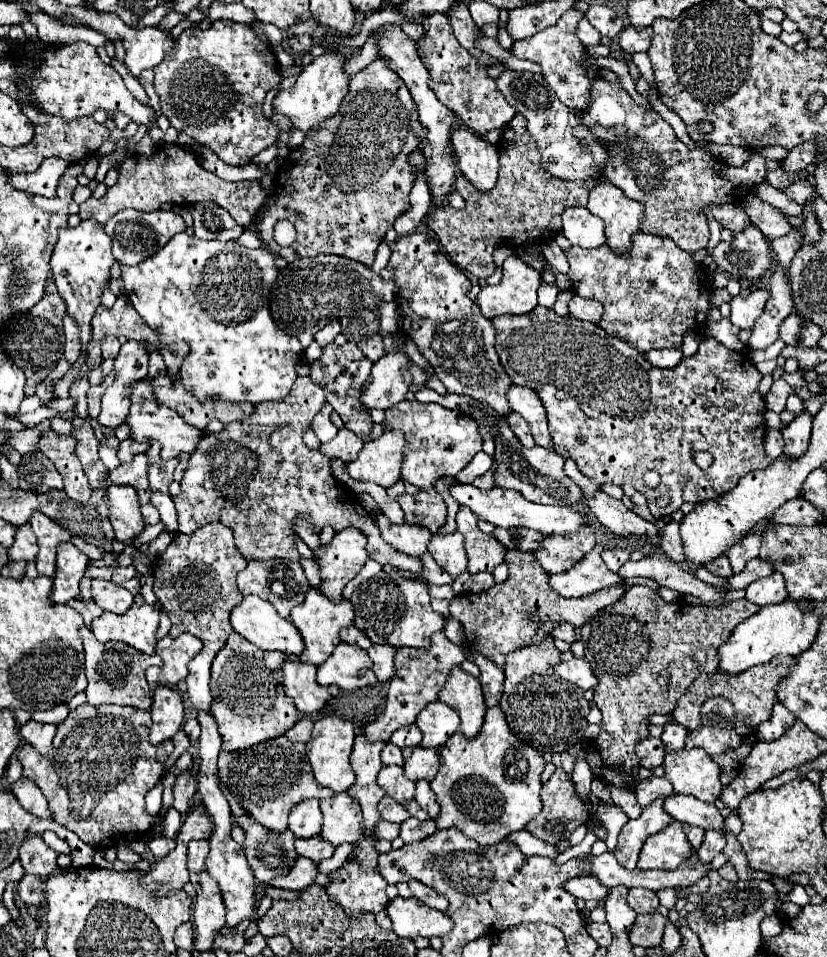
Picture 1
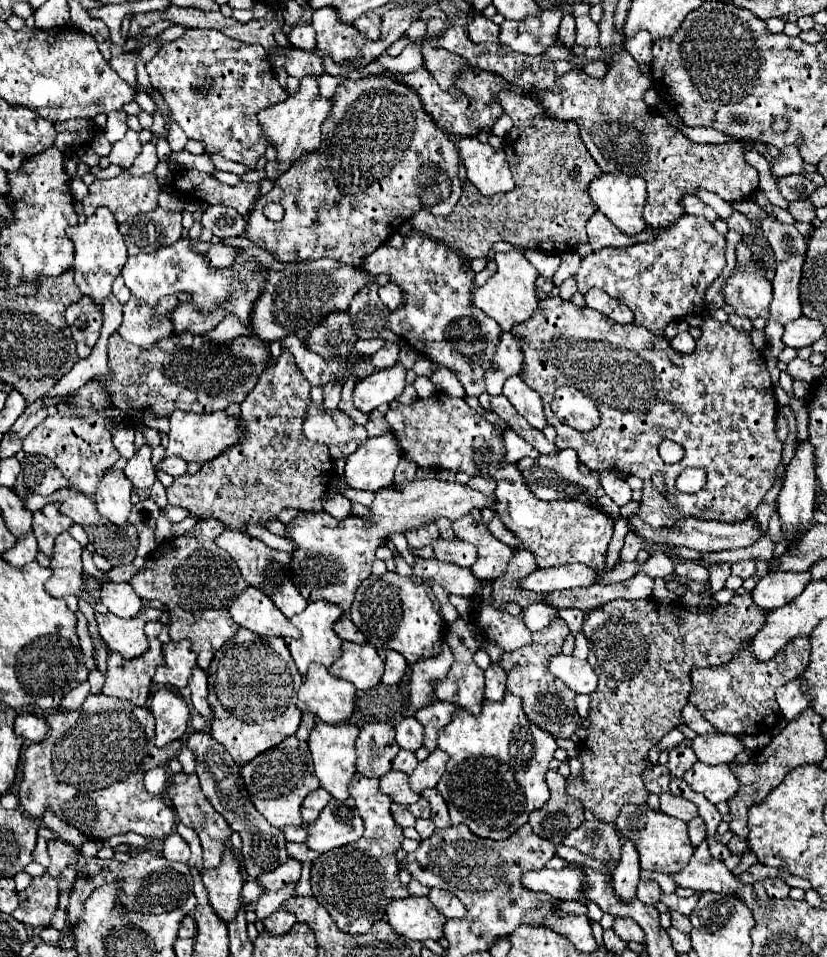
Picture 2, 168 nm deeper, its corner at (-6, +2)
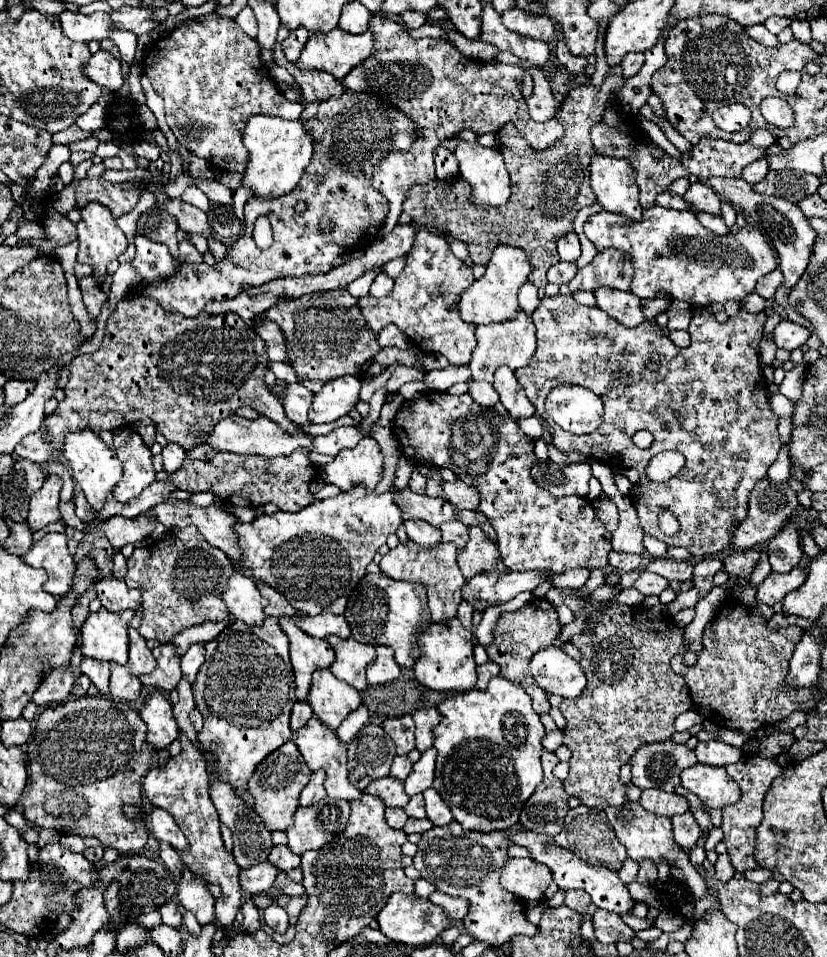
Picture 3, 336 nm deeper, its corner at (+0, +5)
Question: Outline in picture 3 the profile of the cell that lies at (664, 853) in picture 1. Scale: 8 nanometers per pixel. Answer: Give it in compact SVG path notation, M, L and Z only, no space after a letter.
M625 803L621 807L609 807L605 809L607 821L613 827L619 843L627 849L627 855L631 859L635 859L637 863L641 863L643 859L653 859L657 861L667 861L669 865L675 865L679 869L683 869L684 886L695 899L700 899L706 893L706 885L704 879L697 872L695 867L689 863L687 853L675 843L673 839L673 827L671 827L671 819L669 817L659 817L655 813L649 813L647 809L641 807L641 803Z

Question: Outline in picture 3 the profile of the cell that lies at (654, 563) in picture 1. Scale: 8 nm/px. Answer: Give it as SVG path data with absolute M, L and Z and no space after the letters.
M571 569L571 571L565 571L565 573L559 573L551 579L553 587L571 587L571 589L579 589L581 585L585 585L589 577L589 569Z

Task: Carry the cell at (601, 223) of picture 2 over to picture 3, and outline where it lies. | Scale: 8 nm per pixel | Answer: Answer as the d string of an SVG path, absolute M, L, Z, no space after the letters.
M659 205L645 209L645 219L641 221L601 211L587 219L585 235L599 253L619 249L631 257L635 267L631 291L641 299L665 295L693 307L743 301L755 291L757 279L777 267L771 247L753 225L747 223L737 233L717 237L691 211L675 211Z

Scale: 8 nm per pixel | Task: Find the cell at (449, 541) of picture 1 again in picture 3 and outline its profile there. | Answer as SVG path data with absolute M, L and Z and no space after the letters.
M407 541L407 543L399 543L387 555L383 555L379 567L391 579L423 583L423 587L427 589L431 621L441 623L441 621L453 619L457 615L457 607L461 603L461 585L465 583L465 577L459 571L455 557L457 557L457 547L453 543L439 543L435 547L421 547L413 541Z

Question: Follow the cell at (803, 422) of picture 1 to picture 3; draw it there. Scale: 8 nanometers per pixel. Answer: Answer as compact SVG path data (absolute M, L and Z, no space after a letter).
M787 523L783 531L779 531L767 545L769 549L769 563L777 573L789 573L793 567L799 565L803 555L801 551L801 535L795 523Z

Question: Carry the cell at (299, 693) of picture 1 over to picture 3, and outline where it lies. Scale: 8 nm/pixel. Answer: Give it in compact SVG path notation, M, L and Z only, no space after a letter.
M317 669L313 673L307 703L311 705L315 717L335 731L341 721L361 705L361 695L351 685L333 677L329 669Z

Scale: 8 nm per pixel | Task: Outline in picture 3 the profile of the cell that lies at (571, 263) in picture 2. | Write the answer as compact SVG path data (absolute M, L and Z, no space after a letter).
M557 263L547 271L547 281L555 285L565 285L575 277L575 273L577 273L575 263Z

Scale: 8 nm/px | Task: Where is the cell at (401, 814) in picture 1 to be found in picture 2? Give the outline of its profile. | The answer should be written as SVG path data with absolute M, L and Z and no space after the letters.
M391 804L391 814L393 814L393 818L395 818L395 822L399 824L399 826L403 826L403 828L407 828L407 826L415 826L415 816L407 810L407 806L401 806L401 804Z

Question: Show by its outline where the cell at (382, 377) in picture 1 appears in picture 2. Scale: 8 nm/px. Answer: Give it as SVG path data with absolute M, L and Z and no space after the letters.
M395 364L385 370L375 370L371 376L355 384L355 406L361 412L371 412L379 404L389 404L405 390L407 370L401 364Z

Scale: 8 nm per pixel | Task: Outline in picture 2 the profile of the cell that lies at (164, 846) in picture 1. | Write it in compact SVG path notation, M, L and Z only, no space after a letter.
M171 834L165 838L163 844L163 856L167 860L179 860L179 862L187 862L189 860L189 848L187 842L179 836L179 834Z

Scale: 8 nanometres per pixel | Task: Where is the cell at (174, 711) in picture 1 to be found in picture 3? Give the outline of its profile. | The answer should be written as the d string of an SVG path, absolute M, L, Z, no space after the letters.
M159 691L147 695L145 705L141 709L141 719L147 725L147 743L155 749L165 749L177 739L177 723L173 719L171 703Z

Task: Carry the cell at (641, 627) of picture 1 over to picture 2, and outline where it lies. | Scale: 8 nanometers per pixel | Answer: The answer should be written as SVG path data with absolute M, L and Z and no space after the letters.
M745 592L745 594L741 594L741 596L735 596L729 604L723 604L723 606L711 610L711 612L699 612L699 614L697 614L697 612L691 612L691 610L689 610L687 606L683 606L683 604L659 604L657 600L651 600L651 598L647 598L647 600L611 600L611 602L607 602L605 606L601 606L601 608L589 612L589 616L587 616L587 620L585 620L585 624L583 624L583 634L585 634L585 638L587 638L587 642L589 642L589 664L591 664L591 668L595 670L595 674L599 676L599 686L597 686L597 690L591 694L591 704L589 704L589 706L591 706L591 712L589 712L591 728L589 728L589 736L587 736L585 743L583 741L580 745L582 749L578 758L583 762L583 780L575 780L575 778L569 776L569 778L567 778L567 792L569 792L571 796L575 796L577 800L581 800L581 802L583 802L599 820L603 820L603 822L613 822L615 816L619 814L621 806L625 806L625 804L645 804L645 802L647 802L647 796L649 796L649 792L647 792L647 788L645 788L645 784L643 784L643 772L645 772L647 766L649 766L649 762L647 762L647 752L649 752L669 730L673 730L677 724L681 724L681 710L683 710L683 706L687 704L687 696L689 696L689 692L691 692L691 672L693 672L695 668L707 668L707 666L727 664L727 662L735 656L735 652L739 652L739 648L743 648L743 646L747 644L747 640L755 636L755 632L759 632L759 628L763 626L763 622L765 622L765 610L755 604L751 592Z

